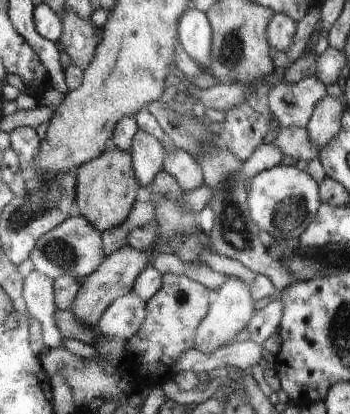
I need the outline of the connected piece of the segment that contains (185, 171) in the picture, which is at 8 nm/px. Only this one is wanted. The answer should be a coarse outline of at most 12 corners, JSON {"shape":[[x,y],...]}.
{"shape":[[175,149],[163,169],[186,191],[203,185],[203,169],[186,151]]}

